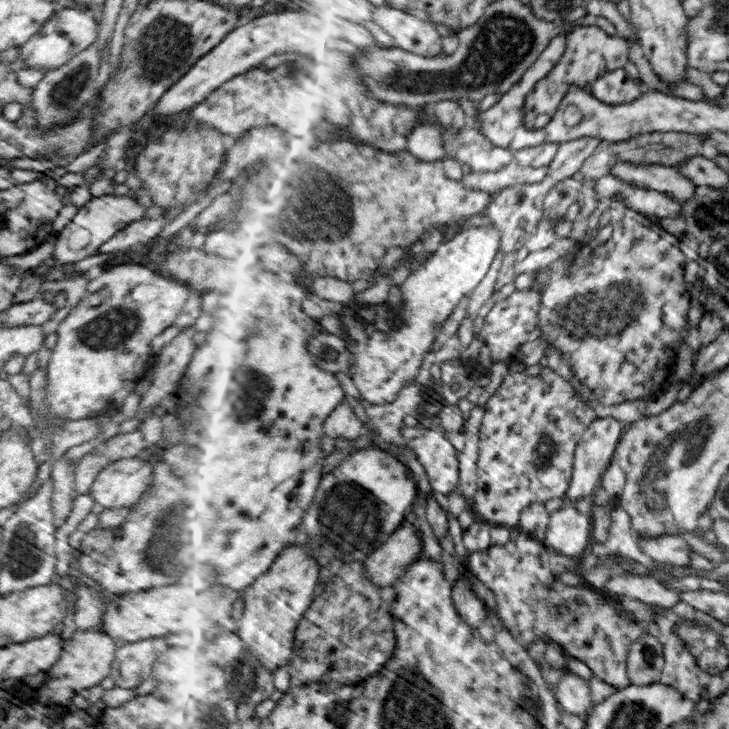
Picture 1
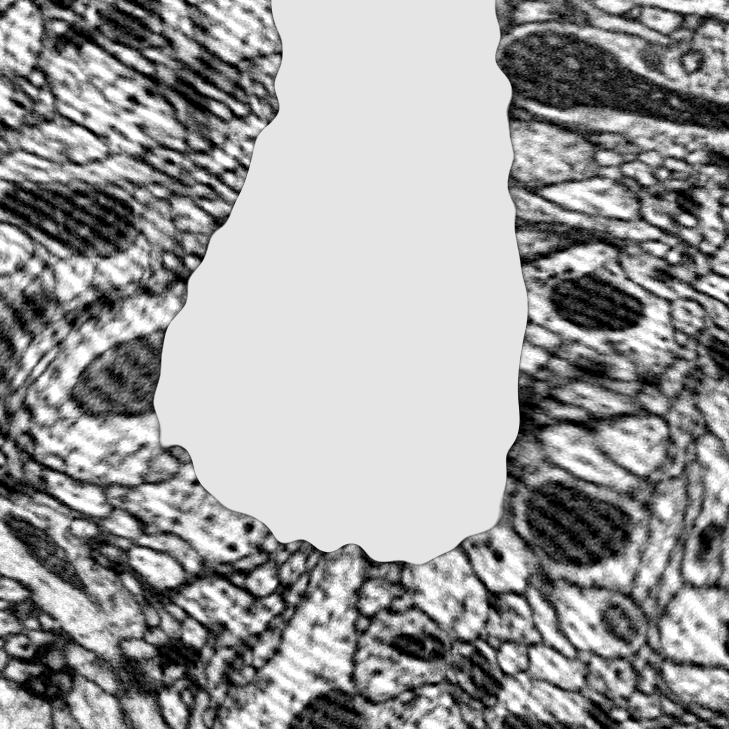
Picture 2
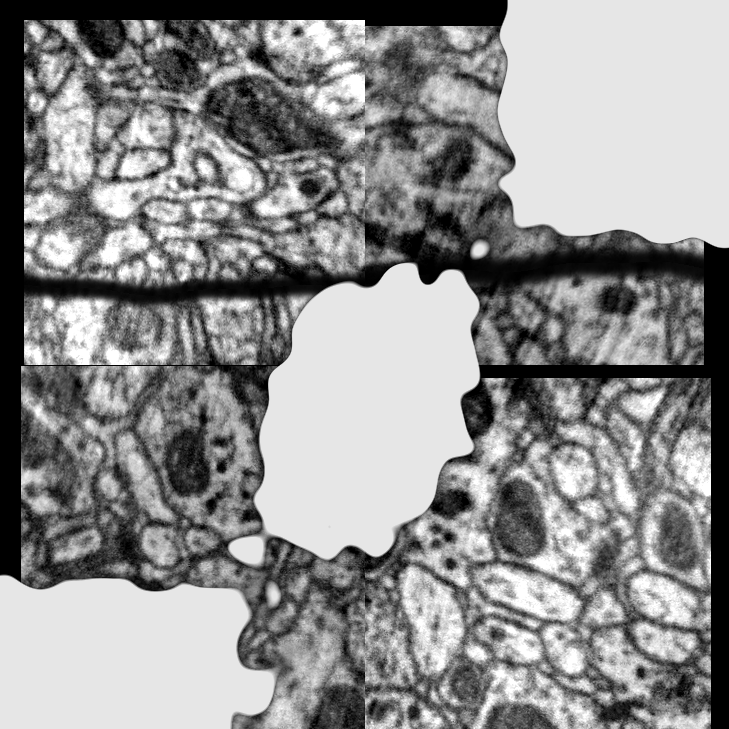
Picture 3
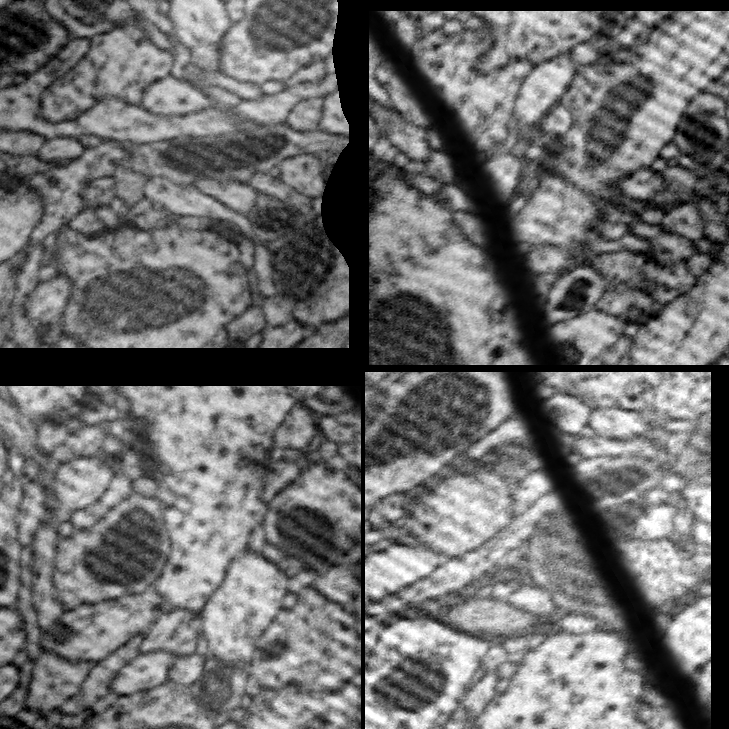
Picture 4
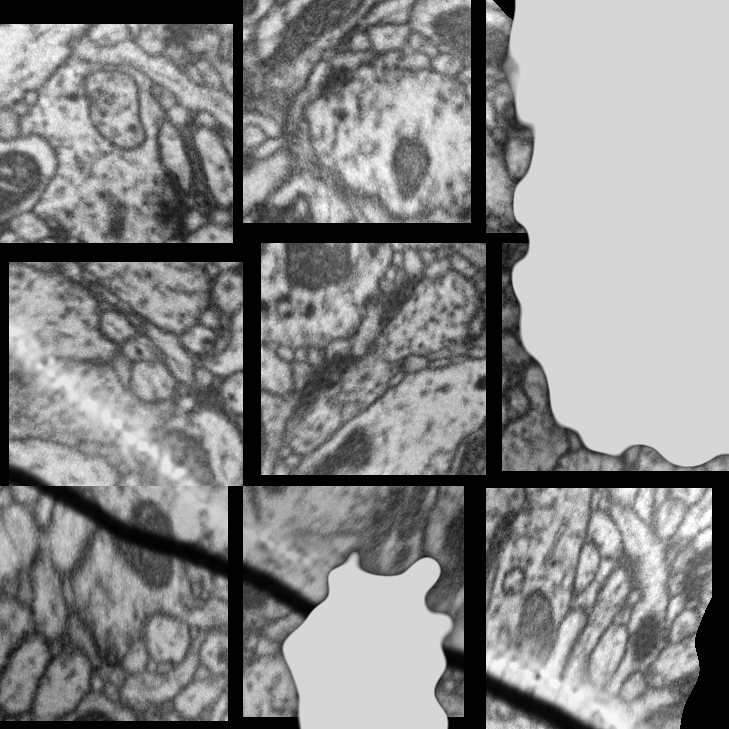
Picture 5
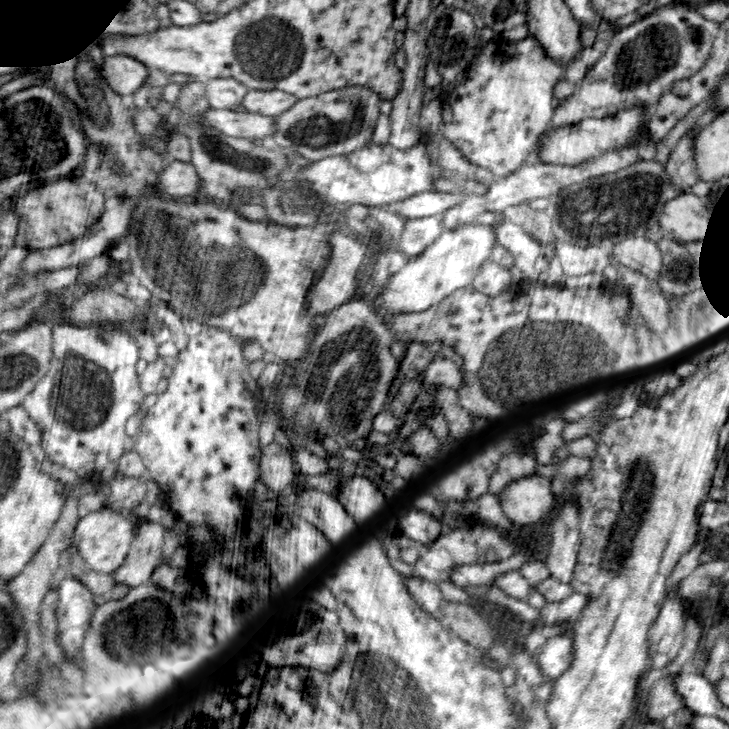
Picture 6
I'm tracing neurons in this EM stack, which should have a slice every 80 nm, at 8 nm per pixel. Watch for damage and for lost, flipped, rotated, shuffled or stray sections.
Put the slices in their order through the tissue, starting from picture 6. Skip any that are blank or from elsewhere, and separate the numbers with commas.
6, 2, 4, 1, 3, 5

